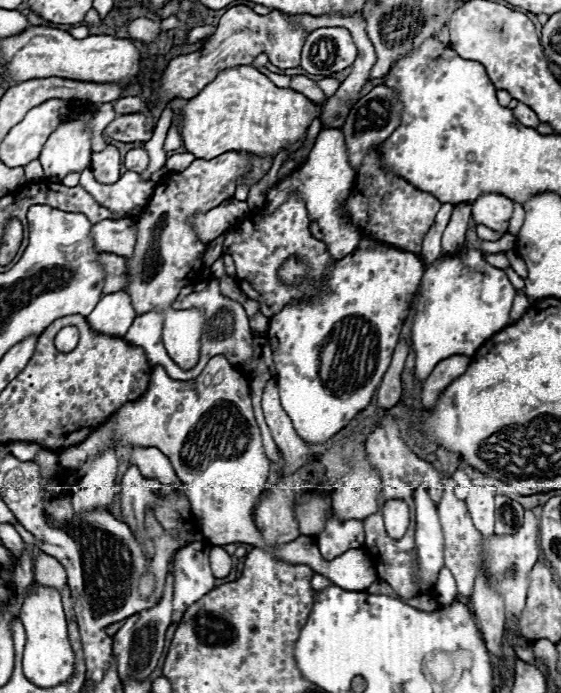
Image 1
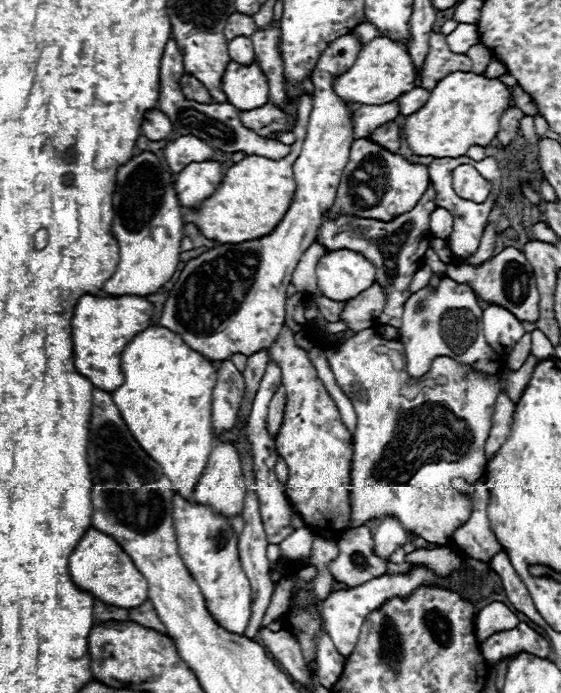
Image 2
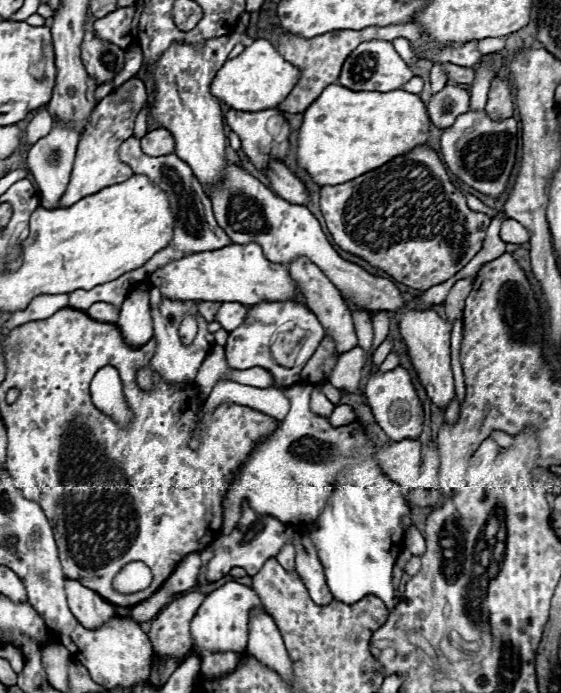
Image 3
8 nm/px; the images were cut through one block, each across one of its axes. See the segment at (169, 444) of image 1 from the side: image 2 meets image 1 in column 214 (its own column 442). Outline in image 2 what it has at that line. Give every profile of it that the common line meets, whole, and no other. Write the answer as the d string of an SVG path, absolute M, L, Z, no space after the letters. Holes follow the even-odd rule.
M368 328L368 330L362 330L354 336L350 336L346 342L334 346L334 348L328 348L326 350L326 358L328 358L328 364L330 364L330 370L334 372L334 378L338 380L338 386L346 392L346 396L352 400L354 404L354 410L356 410L356 416L358 416L358 424L356 424L356 432L354 432L354 456L352 456L352 466L350 466L350 522L348 526L350 528L358 528L362 524L366 524L368 520L372 518L380 518L380 516L394 516L400 520L400 524L414 536L420 536L424 538L426 542L432 542L432 544L438 544L438 546L444 546L450 542L452 534L456 528L460 528L462 524L466 524L466 520L470 518L470 512L472 512L472 498L466 496L466 494L460 494L454 486L452 486L452 480L456 478L464 478L468 484L476 484L478 478L482 478L482 472L484 472L484 464L486 464L486 452L484 452L484 444L486 444L486 438L490 434L490 426L492 426L492 414L494 414L494 402L498 398L500 392L506 390L506 376L510 372L508 366L504 366L502 374L498 376L490 376L490 378L474 378L474 376L468 376L468 378L462 378L460 372L458 372L458 362L450 360L444 356L444 362L446 366L450 366L450 370L446 368L444 374L446 374L446 384L426 384L422 388L422 392L414 398L414 400L406 400L402 394L400 394L400 384L402 384L402 372L396 372L394 366L392 366L392 358L390 358L390 352L394 352L398 346L402 346L398 340L382 340L374 328Z

